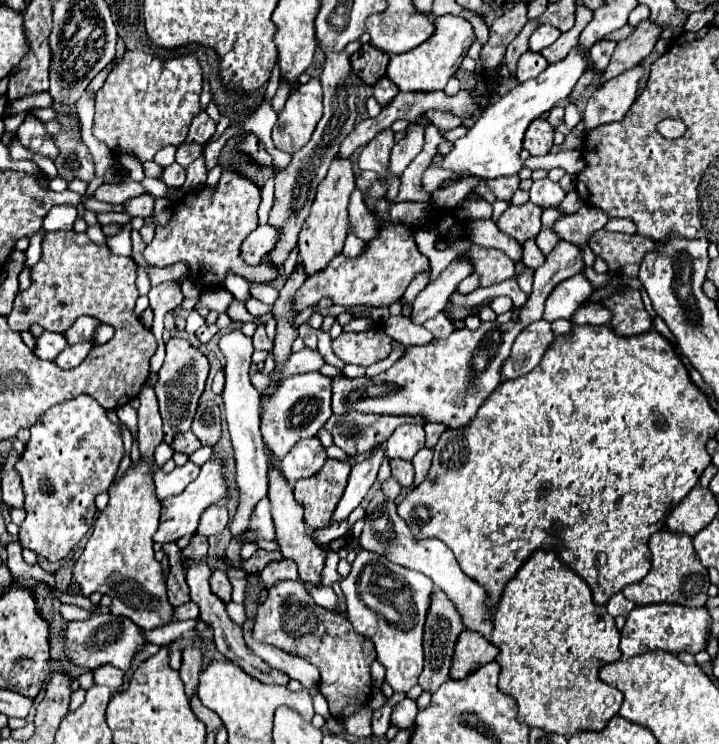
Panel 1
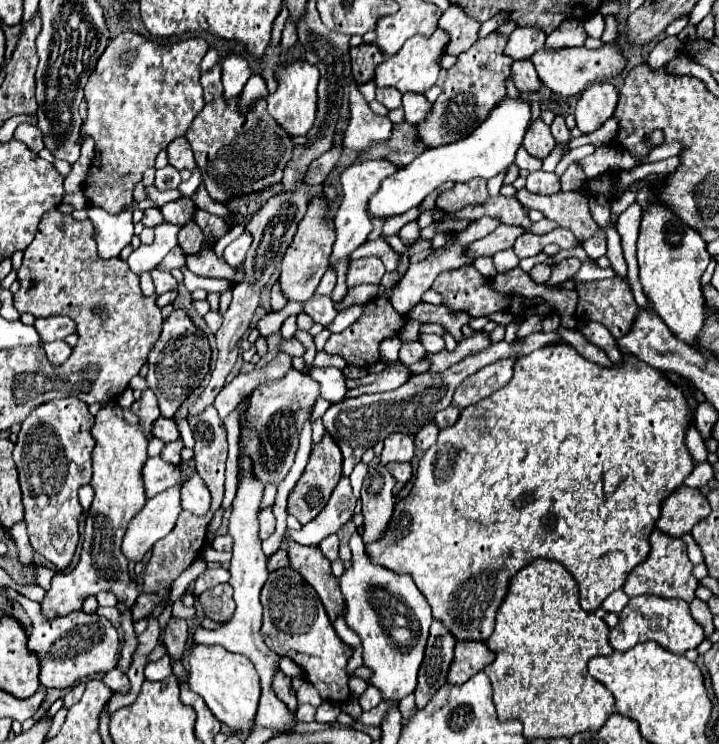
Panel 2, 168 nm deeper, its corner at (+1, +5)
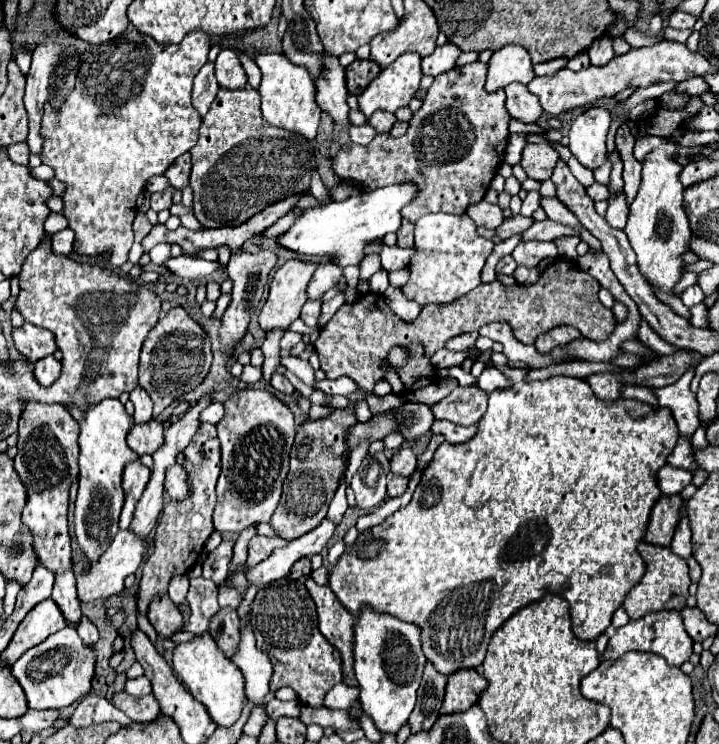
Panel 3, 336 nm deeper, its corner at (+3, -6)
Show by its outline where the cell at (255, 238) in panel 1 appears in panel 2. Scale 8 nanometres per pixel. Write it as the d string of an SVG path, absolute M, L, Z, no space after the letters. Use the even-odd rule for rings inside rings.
M242 233L236 241L232 241L232 243L224 249L224 253L222 253L224 263L230 263L232 267L242 265L242 261L244 261L244 257L246 257L246 251L248 251L250 243L252 243L250 233Z

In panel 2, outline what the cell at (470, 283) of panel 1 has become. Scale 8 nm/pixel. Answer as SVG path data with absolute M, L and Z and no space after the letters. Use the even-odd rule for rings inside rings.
M478 257L476 261L474 261L474 267L484 275L484 277L488 277L488 279L494 279L496 277L496 267L494 267L494 263L492 263L492 257Z

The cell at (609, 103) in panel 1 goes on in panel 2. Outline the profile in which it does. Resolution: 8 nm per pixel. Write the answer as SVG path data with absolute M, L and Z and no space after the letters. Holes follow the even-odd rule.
M594 83L584 93L580 95L574 117L576 117L576 127L582 133L592 133L598 127L604 125L614 115L618 103L618 91L610 83Z

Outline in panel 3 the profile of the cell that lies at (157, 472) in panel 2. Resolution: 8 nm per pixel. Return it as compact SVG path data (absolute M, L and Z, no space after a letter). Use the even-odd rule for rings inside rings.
M140 460L128 464L128 468L124 468L124 494L126 494L126 504L122 508L122 516L120 516L120 528L128 528L132 518L134 518L134 510L136 504L146 488L150 480L150 468L142 466Z

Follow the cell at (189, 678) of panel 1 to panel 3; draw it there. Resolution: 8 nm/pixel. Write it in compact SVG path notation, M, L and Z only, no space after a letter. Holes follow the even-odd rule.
M156 596L148 608L148 620L156 628L160 636L172 638L176 632L182 630L182 614L178 606L168 596Z

